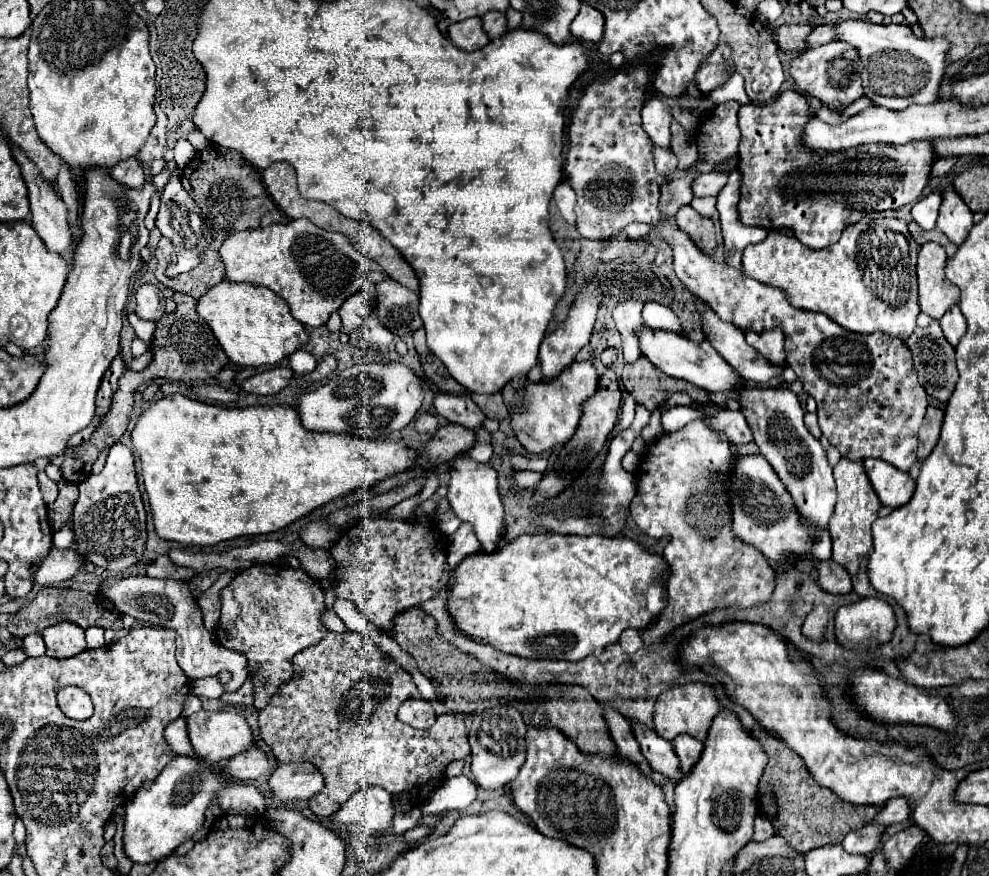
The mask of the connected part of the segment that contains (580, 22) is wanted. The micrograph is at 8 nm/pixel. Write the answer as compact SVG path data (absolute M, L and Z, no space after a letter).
M582 4L578 16L570 24L570 32L582 40L596 44L596 42L600 42L600 38L604 34L604 16L598 10L594 10L592 6Z

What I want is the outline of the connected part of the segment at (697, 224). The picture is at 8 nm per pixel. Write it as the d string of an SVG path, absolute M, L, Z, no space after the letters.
M682 206L678 210L678 214L676 214L676 224L706 254L714 254L714 250L716 250L716 238L714 238L714 226L712 226L712 220L710 218L700 216L692 206Z

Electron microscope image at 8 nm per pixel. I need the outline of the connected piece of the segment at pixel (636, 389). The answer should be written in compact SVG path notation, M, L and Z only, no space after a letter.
M644 356L622 368L622 384L634 396L634 400L648 410L658 408L674 392L688 392L696 404L708 402L708 394L704 390L698 390L684 380L666 376Z

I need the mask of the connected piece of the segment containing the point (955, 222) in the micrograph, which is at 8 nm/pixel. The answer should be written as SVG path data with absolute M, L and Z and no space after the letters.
M948 184L942 192L942 206L938 212L938 222L936 228L942 230L950 242L954 242L956 246L960 246L970 228L972 228L972 212L970 208L962 202L960 194L954 190L952 184Z

